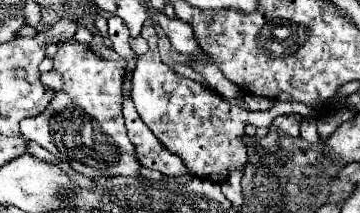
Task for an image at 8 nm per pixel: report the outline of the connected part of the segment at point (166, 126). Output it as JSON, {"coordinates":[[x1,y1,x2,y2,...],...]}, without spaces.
{"coordinates":[[152,26,142,30,142,36,148,42,148,52,138,58,136,70,132,72,132,100,146,122,146,126,154,132,154,136,176,156,184,160,192,176,222,184,228,180,234,162,248,160,248,146,244,142,244,124,254,124,256,128,270,128,278,116,284,114,300,114,300,116,316,116,316,112,304,104,292,102,274,102,274,106,266,112,244,110,238,104,226,102,214,90,176,74,170,66,160,60,156,46,156,30]]}

